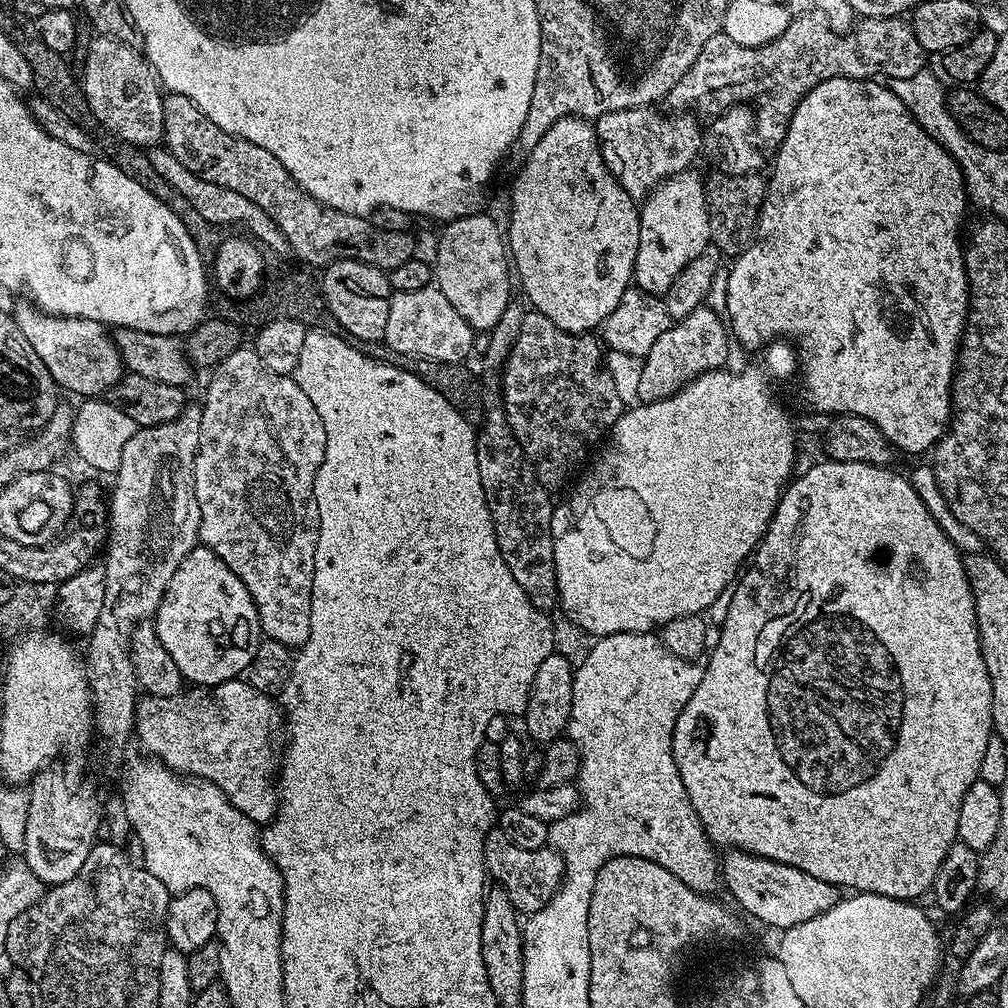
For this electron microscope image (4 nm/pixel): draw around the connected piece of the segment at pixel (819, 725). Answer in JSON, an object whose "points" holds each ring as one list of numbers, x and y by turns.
{"points":[[821,459,821,464,808,468,804,473,797,475,785,487,780,495,780,501,768,529,764,531,763,538,756,546,750,557,750,563,743,569,742,575,735,581,730,610,727,611,726,622,718,628,720,637,715,637,710,648,710,655,704,664,702,682,698,682,698,690,686,702,682,714,678,714,678,722,674,726,672,735,672,753,674,762,678,766,678,774,682,778,682,786,686,786,686,794,698,814,704,833,713,845,724,850,739,850,748,852,752,856,761,856,774,862,782,862,786,866,794,866,798,870,806,870,806,874,814,874,822,882,830,882,841,890,851,890,859,894,869,892,875,896,885,896,895,900,909,902,919,901,919,896,931,889,934,878,938,874,938,866,942,866,942,858,946,858,946,850,957,843,958,837,958,810,962,806,962,798,966,790,978,779,982,766,982,753,986,751,986,742,994,735,992,726,992,687,990,674,986,670,986,662,982,658,980,649,980,635,976,625,976,607,972,597,972,588,968,581,968,572,964,569,964,560,959,548,950,542,950,538,934,522,930,510,922,506,922,498,914,494,914,486,907,475,899,476,891,472,891,467,882,464,867,464,866,462,838,462,837,460]]}

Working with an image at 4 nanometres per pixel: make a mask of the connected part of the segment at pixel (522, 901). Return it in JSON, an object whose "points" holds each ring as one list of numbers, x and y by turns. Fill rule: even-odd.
{"points":[[499,830,489,831,484,837,484,867,490,873,497,885,506,890,506,894,510,894,512,905,517,912,521,914,531,914,543,910,553,896,560,891,560,882,564,879,563,858,559,853,552,851,548,846,539,848,531,852,530,850,522,850,518,846,514,846,514,842,510,842,504,837]]}

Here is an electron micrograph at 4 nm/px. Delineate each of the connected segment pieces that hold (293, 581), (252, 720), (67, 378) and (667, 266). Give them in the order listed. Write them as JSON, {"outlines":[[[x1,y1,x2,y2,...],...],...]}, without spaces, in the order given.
{"outlines":[[[242,346,230,358,226,358,221,364,217,364,211,373,212,381,208,384,208,393,202,399,202,422,198,434,198,450,194,462,194,490,198,498,198,510,200,511,200,535,199,543,209,548,250,590,250,598,258,610,261,633,269,640,282,642,288,648,299,649,310,638,310,594,312,593,312,567,314,566,314,554,318,542,318,530,320,519,318,518,318,502,314,498,314,478,318,466,324,461,326,454,326,426,322,426,322,418,318,418,318,410,310,398,306,398,306,390,298,386,298,382,292,376,279,376,268,372,262,366,258,354,251,347]],[[237,678,227,680,221,684,213,684,211,686,192,686,187,690,182,690,177,696,152,696,144,694,139,697,136,705,136,722,134,725,135,735,140,735,140,744,145,748,149,757,155,758,159,763,171,768,174,772,179,772,189,778,199,778,208,781,209,784,218,786,218,790,222,790,222,794,234,805,238,810,242,810,242,814,246,814,246,818,250,818,257,826,263,826,272,822,273,816,276,815,276,785,274,777,278,772,278,760,272,757,272,727,276,724,276,716,278,720,278,708,274,705,273,697,262,694,258,690,254,690,254,686,250,686,247,679]],[[23,303,14,308,18,330,26,334,26,342,30,342,34,354,46,362,46,370,50,370,61,389,66,388,79,398,100,398,117,384,122,375,120,355,105,325,77,316,53,316,31,303]],[[685,170,676,176,669,176,663,184,656,185,648,193,640,208,640,241,638,242,638,254,636,255,636,270,634,273,635,287,641,292,663,294,669,286,678,278,678,274,710,242,708,239,708,207,706,206,705,181,700,181,695,176,695,171]]]}

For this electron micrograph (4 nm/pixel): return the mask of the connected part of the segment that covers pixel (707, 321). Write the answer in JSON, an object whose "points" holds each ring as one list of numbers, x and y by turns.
{"points":[[707,306,695,308,686,318,675,321,644,357,638,385,640,400,647,402,672,396,703,372,723,369,728,360,728,340,730,344,730,332,721,313]]}

